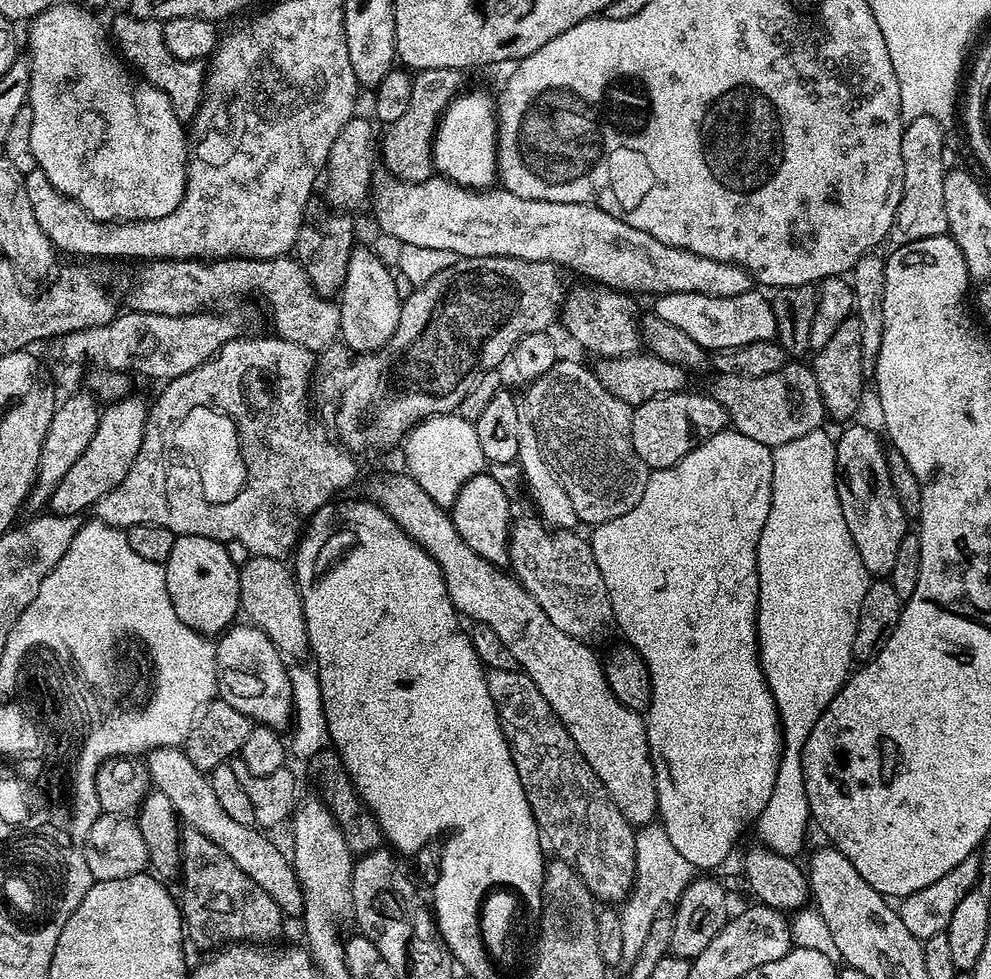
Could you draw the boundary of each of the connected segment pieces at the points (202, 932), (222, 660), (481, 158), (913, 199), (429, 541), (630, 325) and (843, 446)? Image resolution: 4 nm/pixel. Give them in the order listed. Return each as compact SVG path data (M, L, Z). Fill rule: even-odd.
M190 827L183 829L180 838L180 875L184 880L184 889L178 892L178 903L184 918L186 936L200 948L219 949L229 942L272 942L280 932L280 919L282 913L280 907L261 888L250 882L238 866L232 861L219 846L214 846L206 834L198 834L198 830Z
M243 623L229 627L216 644L215 682L219 699L234 706L234 710L242 710L242 714L246 714L257 725L287 729L293 719L293 708L285 657L261 628Z
M461 91L448 103L448 109L441 114L440 122L436 125L436 137L432 143L432 163L435 171L441 177L447 178L454 184L463 184L473 190L488 190L497 183L496 171L496 101L484 92Z
M923 116L907 121L902 134L902 166L906 166L906 178L902 186L902 202L894 214L890 233L893 245L918 242L922 238L943 236L948 231L946 222L946 198L942 196L944 185L944 132L945 125L934 118Z
M401 474L401 476L380 476L368 488L367 495L373 504L379 504L380 509L386 514L390 514L390 518L394 518L394 522L398 522L398 526L406 533L414 542L418 542L418 546L422 546L428 552L430 558L434 558L438 562L438 566L442 570L442 578L446 582L446 590L450 594L450 602L460 613L461 617L467 618L469 621L485 624L490 626L490 630L494 630L494 634L498 634L498 638L502 638L502 642L510 650L510 654L514 654L519 671L524 672L534 682L534 686L538 686L538 690L542 690L542 698L546 698L546 702L550 702L550 710L554 710L554 714L562 722L562 726L570 734L570 738L574 738L574 746L578 746L578 750L582 754L582 758L586 758L586 762L590 766L590 770L594 770L594 774L598 774L598 778L602 782L602 786L610 795L614 806L618 806L618 810L622 810L622 814L628 819L628 823L633 826L643 826L653 823L657 819L658 809L656 807L656 775L654 774L654 766L652 765L652 756L648 752L648 730L646 720L641 713L633 712L626 705L618 700L611 692L610 686L607 684L607 678L604 677L604 665L601 657L596 657L593 650L587 643L580 641L578 638L570 637L568 634L562 633L550 619L538 602L531 597L526 589L519 583L516 577L507 571L501 570L497 565L486 562L486 558L482 558L478 554L474 554L474 550L470 550L470 546L466 546L466 542L462 542L462 534L458 534L458 530L454 526L451 515L445 509L438 506L438 502L434 502L434 498L430 498L430 494L426 494L426 490L422 490L422 486L418 486L418 482L414 482L411 476Z
M588 286L592 288L576 288L564 297L564 306L560 309L559 323L564 323L566 331L572 335L576 344L581 344L588 352L593 352L593 357L607 358L609 356L635 356L642 348L642 324L636 320L636 308L632 305L633 297L623 294L612 288L603 286Z
M849 423L845 427L849 428L835 437L838 502L842 506L842 518L846 518L846 526L850 526L850 538L854 538L854 546L858 546L858 555L869 577L888 578L894 570L898 545L910 530L910 520L898 502L898 494L894 494L881 433L856 423Z

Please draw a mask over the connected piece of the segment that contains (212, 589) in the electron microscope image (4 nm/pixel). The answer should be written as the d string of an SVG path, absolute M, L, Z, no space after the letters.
M177 536L174 550L170 550L170 558L163 565L174 611L190 630L212 638L237 619L236 612L238 616L241 611L240 570L230 562L230 554L221 541L205 536Z

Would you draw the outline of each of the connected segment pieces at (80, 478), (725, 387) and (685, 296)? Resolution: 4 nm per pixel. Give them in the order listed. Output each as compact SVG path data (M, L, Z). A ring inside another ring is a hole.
M129 394L121 400L113 400L101 411L100 425L90 440L90 446L82 450L78 462L66 470L62 482L58 482L58 490L52 495L51 511L57 516L79 517L80 512L91 509L110 490L114 490L130 474L130 466L134 466L134 458L138 458L138 450L142 450L142 438L146 434L149 401Z
M789 362L784 369L765 376L742 376L738 372L717 375L710 388L710 395L728 412L731 427L774 449L802 434L821 431L825 427L826 413L818 378L804 362Z
M760 290L746 294L734 294L734 298L711 296L710 294L666 292L655 297L654 315L670 326L678 326L698 346L709 353L727 352L730 348L741 348L750 342L776 339L776 323L772 301Z

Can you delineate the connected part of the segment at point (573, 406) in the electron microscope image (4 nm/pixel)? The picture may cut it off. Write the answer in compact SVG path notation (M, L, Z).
M564 358L557 359L554 367L546 370L546 374L542 374L540 380L531 381L527 388L526 418L534 426L544 457L555 470L570 502L574 505L577 521L581 525L595 526L634 510L634 506L638 506L642 498L642 490L646 490L650 469L646 462L642 462L642 458L638 458L638 450L634 450L634 442L630 438L630 405L614 398L614 394L610 394L610 390L602 386L591 367L583 368L578 361Z

